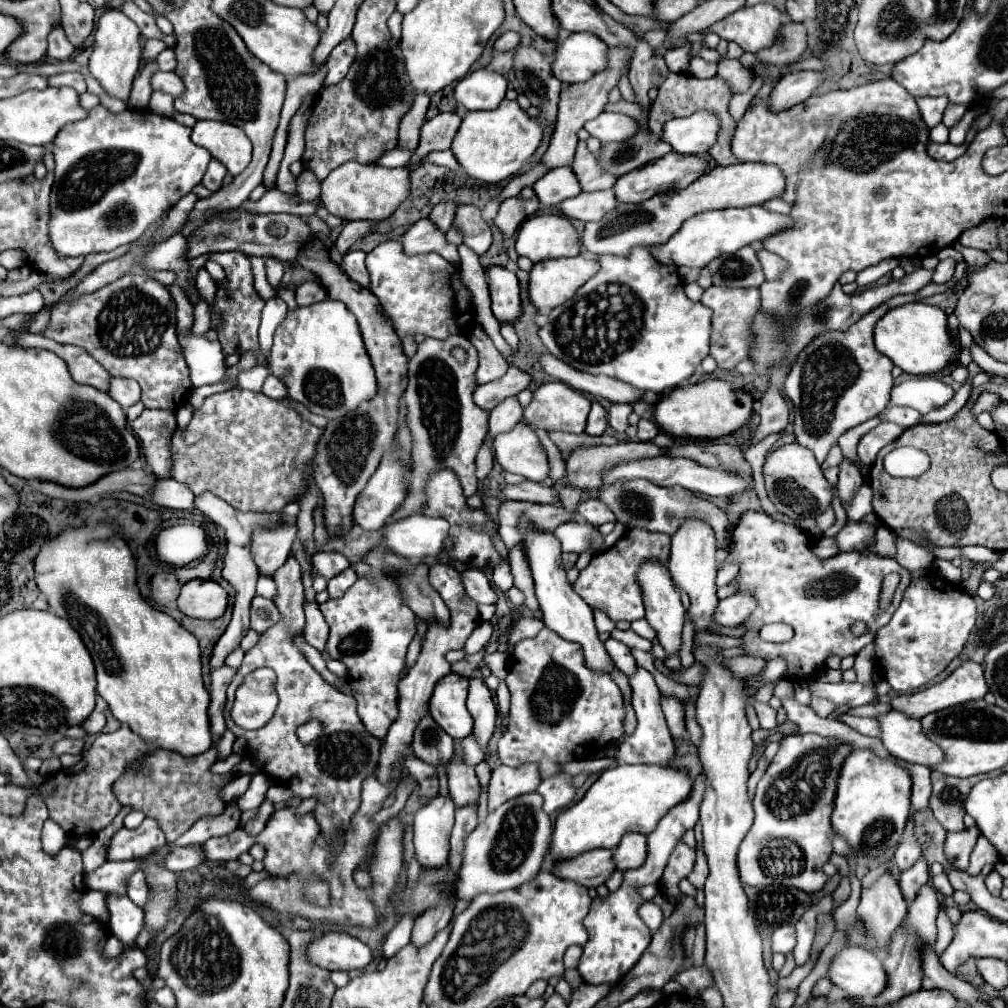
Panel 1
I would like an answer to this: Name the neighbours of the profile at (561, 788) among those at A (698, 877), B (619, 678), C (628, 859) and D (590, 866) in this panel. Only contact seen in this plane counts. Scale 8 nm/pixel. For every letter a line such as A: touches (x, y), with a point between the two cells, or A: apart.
A: apart
B: apart
C: apart
D: apart

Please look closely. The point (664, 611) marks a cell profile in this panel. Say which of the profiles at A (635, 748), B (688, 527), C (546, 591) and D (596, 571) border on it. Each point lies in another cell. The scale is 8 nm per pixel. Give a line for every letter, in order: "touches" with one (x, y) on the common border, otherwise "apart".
A: apart
B: touches (671, 578)
C: apart
D: touches (640, 584)

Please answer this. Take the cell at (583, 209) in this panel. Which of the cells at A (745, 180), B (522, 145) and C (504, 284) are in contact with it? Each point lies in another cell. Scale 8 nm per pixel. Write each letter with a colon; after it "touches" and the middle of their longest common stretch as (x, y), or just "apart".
A: touches (606, 212)
B: apart
C: apart

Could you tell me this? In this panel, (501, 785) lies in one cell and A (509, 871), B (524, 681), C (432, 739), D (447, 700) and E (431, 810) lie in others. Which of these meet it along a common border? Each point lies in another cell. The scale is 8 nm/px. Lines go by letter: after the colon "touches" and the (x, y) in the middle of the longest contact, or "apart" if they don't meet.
A: touches (512, 798)
B: touches (522, 764)
C: apart
D: apart
E: apart

